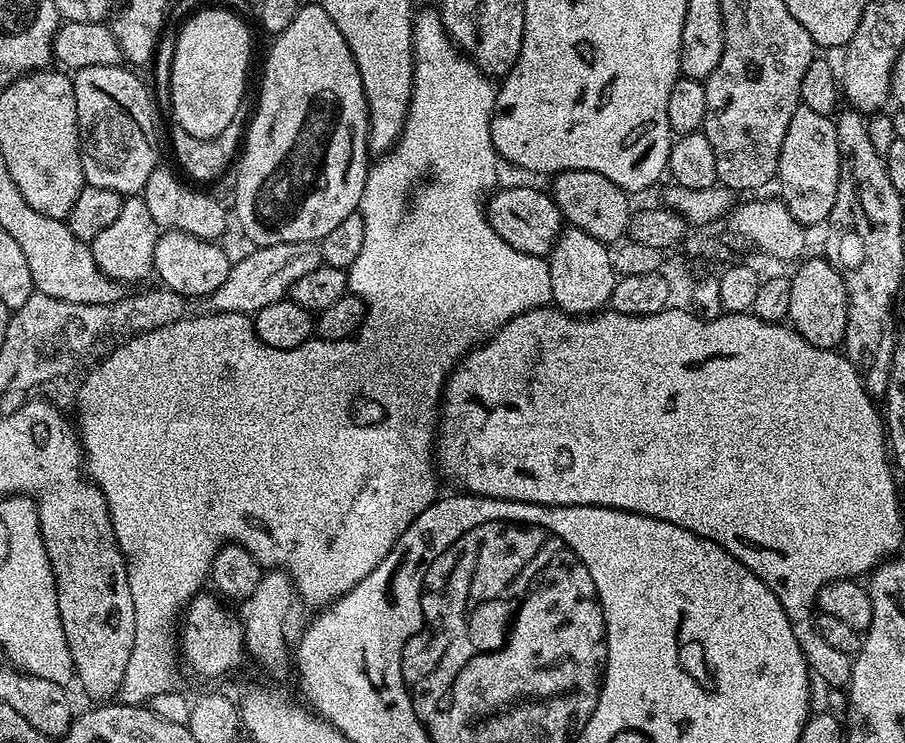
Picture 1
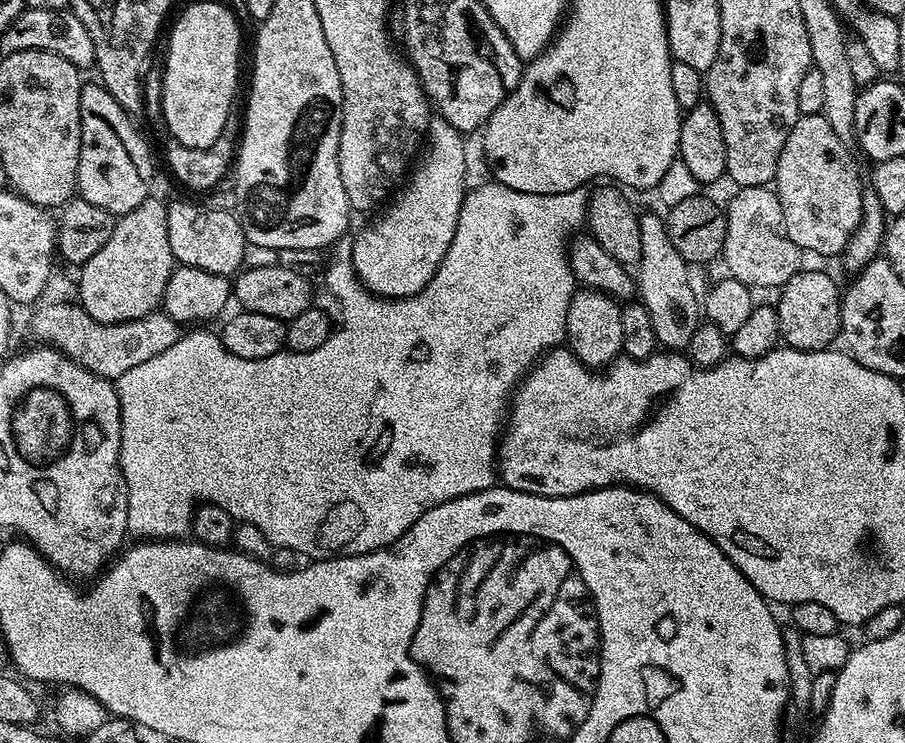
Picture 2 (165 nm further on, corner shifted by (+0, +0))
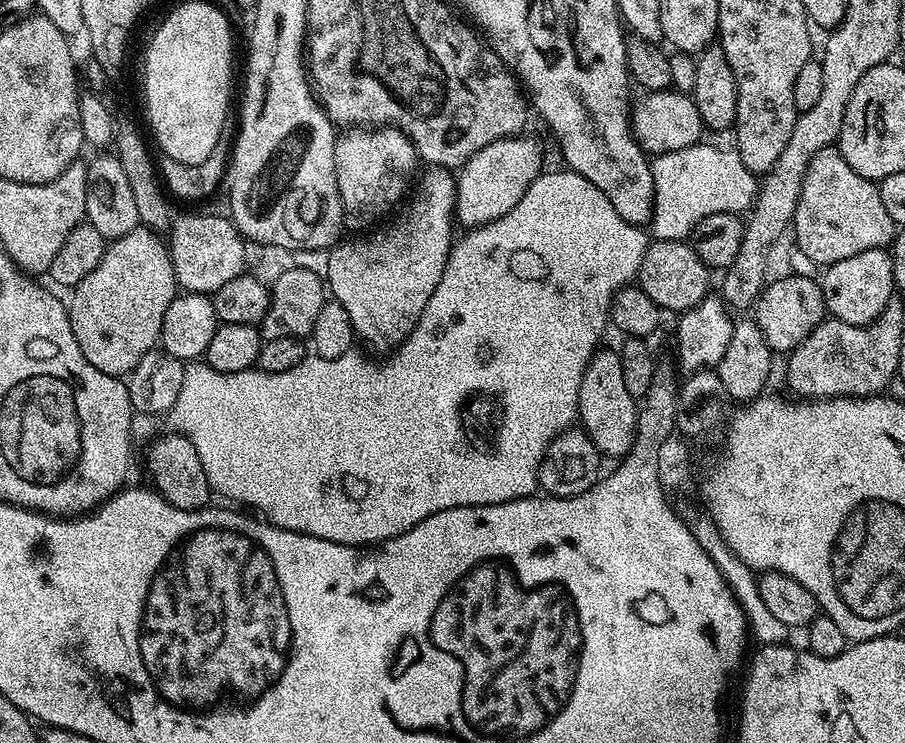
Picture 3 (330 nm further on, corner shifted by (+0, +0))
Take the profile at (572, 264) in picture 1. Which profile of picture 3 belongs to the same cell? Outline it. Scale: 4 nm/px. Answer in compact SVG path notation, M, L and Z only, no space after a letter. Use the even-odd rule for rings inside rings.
M597 350L592 361L582 374L582 386L578 390L579 423L583 431L594 442L601 457L616 456L622 458L632 448L636 437L636 417L638 415L637 397L626 390L626 381L622 375L622 362L619 351L604 352Z

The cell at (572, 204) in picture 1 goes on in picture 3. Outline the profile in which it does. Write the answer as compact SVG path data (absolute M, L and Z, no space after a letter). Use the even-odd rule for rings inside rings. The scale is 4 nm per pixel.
M657 240L649 243L640 267L638 286L665 313L683 314L710 295L710 269L696 253L695 247L684 240Z

